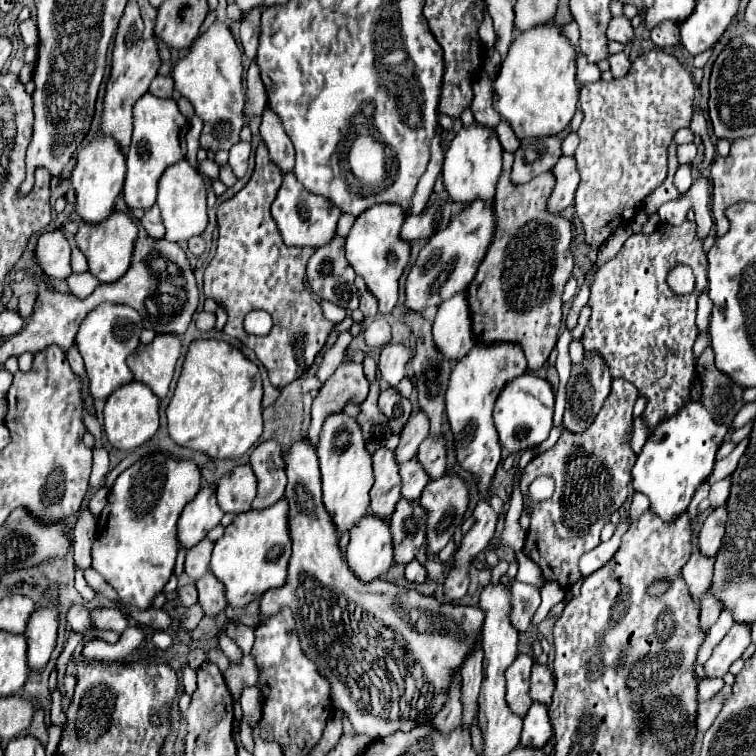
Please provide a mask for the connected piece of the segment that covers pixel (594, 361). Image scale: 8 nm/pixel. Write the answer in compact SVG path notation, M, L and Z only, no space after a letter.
M585 355L579 365L571 367L571 377L565 387L565 415L563 425L569 431L585 431L605 397L609 395L611 373L603 355Z

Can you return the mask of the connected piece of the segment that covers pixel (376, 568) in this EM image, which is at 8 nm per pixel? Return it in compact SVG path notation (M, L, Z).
M363 515L349 531L345 557L363 581L383 577L393 563L393 535L389 523L375 515Z

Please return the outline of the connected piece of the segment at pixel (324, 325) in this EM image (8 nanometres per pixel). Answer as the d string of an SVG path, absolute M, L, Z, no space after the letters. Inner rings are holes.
M261 141L249 183L217 207L219 243L213 261L205 269L203 293L227 307L229 319L223 331L251 347L267 367L271 385L281 389L299 379L315 363L335 323L323 317L317 299L303 285L305 265L315 249L287 247L271 217L271 203L279 187L281 169L271 161L267 145ZM253 309L265 309L273 317L273 329L263 337L249 335L243 329L243 317Z

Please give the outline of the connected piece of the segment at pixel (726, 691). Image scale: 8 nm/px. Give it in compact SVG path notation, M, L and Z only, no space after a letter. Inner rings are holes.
M725 685L715 697L699 703L699 709L697 709L697 729L699 729L699 733L705 733L711 727L711 723L719 715L719 711L725 705L725 701L729 699L729 695L731 695L731 687Z

